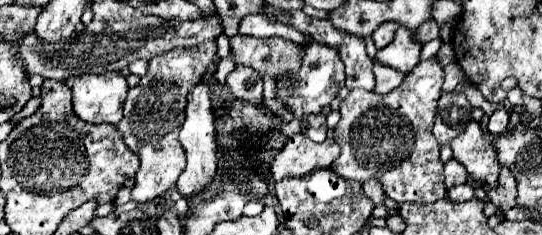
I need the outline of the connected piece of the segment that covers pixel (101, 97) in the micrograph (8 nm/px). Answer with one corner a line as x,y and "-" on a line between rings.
119,70
103,74
79,74
65,80
73,92
73,110
89,124
117,124
123,118
127,80

